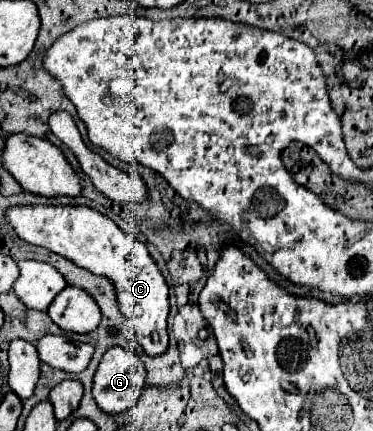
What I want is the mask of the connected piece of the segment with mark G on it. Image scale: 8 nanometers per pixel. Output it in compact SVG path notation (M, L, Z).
M110 347L104 353L104 357L94 373L94 401L108 415L130 411L136 405L136 401L144 389L144 379L146 379L146 369L138 355L134 355L132 351L122 349L122 347Z

